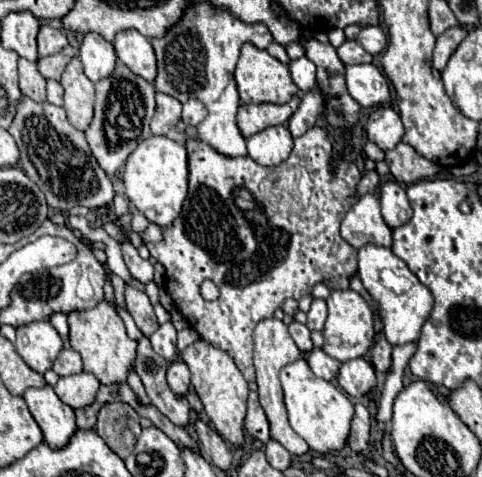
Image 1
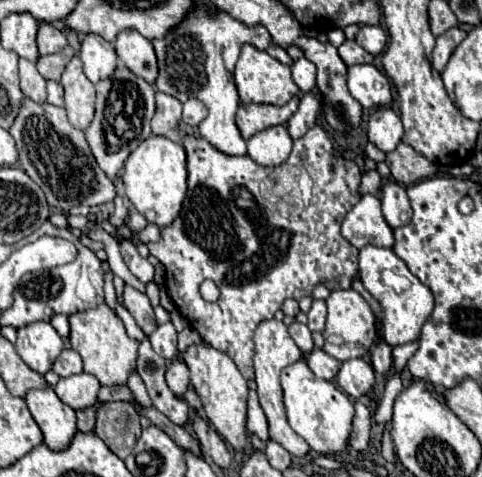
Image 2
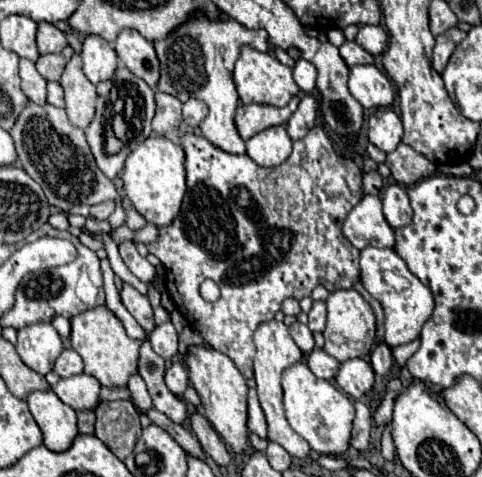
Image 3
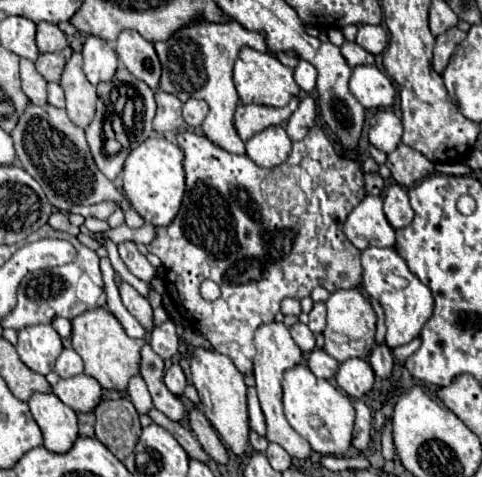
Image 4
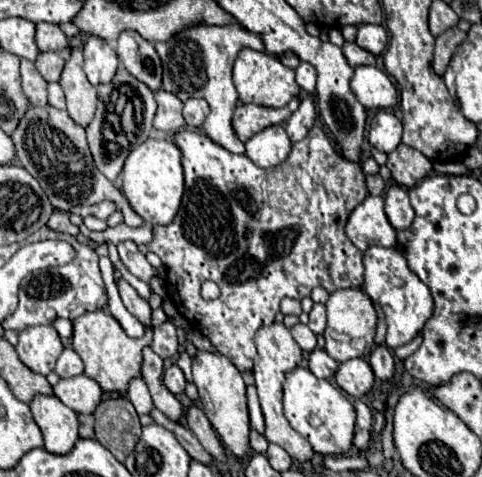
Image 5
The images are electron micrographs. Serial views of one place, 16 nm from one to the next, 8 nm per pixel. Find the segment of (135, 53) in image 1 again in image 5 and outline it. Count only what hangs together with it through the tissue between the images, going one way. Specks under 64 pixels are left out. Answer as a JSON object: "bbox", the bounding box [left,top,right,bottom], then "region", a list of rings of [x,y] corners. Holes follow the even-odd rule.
{"bbox":[116,30,162,92],"region":[[[124,30],[116,42],[116,54],[132,76],[144,80],[154,92],[160,90],[162,64],[152,42],[144,40],[134,30]]]}

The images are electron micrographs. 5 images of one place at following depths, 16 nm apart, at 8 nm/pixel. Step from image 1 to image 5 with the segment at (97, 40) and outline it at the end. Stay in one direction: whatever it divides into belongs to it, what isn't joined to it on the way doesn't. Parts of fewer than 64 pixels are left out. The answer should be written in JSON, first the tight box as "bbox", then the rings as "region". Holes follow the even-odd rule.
{"bbox":[82,36,118,86],"region":[[[88,36],[82,54],[84,54],[84,72],[94,86],[112,80],[118,68],[118,56],[106,40],[98,36]]]}

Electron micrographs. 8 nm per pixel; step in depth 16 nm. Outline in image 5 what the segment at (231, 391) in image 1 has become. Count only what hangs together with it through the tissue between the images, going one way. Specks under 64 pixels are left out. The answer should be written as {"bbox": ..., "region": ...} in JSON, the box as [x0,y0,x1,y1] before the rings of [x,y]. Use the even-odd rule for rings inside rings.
{"bbox":[192,350,250,456],"region":[[[196,350],[192,358],[192,382],[198,388],[202,410],[208,416],[210,424],[218,432],[222,444],[234,454],[244,456],[248,452],[248,434],[250,434],[250,418],[246,408],[246,384],[238,368],[230,362],[230,358],[218,352]]]}

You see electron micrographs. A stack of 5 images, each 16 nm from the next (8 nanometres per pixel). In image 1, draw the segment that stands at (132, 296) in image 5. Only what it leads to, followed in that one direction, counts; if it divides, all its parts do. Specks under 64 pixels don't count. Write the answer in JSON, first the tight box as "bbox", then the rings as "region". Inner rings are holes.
{"bbox":[126,286,158,338],"region":[[[126,286],[126,304],[128,304],[128,312],[134,318],[140,332],[146,338],[150,338],[158,330],[158,322],[156,322],[156,314],[154,314],[154,308],[152,308],[148,296],[134,286]]]}

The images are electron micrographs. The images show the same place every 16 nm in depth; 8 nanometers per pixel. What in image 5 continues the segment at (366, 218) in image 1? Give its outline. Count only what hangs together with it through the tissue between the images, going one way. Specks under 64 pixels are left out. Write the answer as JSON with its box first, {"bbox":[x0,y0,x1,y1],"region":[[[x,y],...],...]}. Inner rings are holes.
{"bbox":[346,196,396,250],"region":[[[366,196],[346,220],[346,236],[350,242],[364,250],[368,246],[394,246],[396,230],[384,216],[384,200],[380,196]]]}

